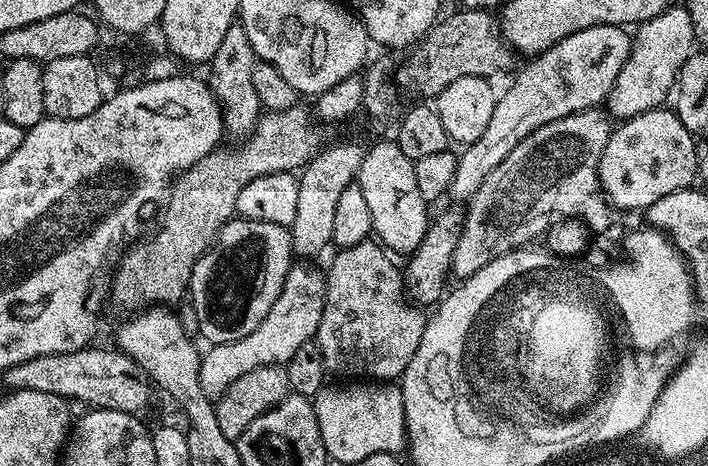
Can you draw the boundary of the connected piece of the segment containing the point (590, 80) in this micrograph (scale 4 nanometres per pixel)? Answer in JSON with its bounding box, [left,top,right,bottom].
[448,24,633,202]

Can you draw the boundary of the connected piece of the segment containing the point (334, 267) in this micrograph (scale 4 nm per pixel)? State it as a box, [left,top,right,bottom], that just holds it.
[314,238,426,382]

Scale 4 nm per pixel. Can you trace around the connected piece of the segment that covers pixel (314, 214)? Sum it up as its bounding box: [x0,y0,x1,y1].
[290,140,366,258]

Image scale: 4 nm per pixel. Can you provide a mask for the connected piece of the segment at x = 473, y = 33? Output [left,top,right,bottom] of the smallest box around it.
[395,8,517,98]

